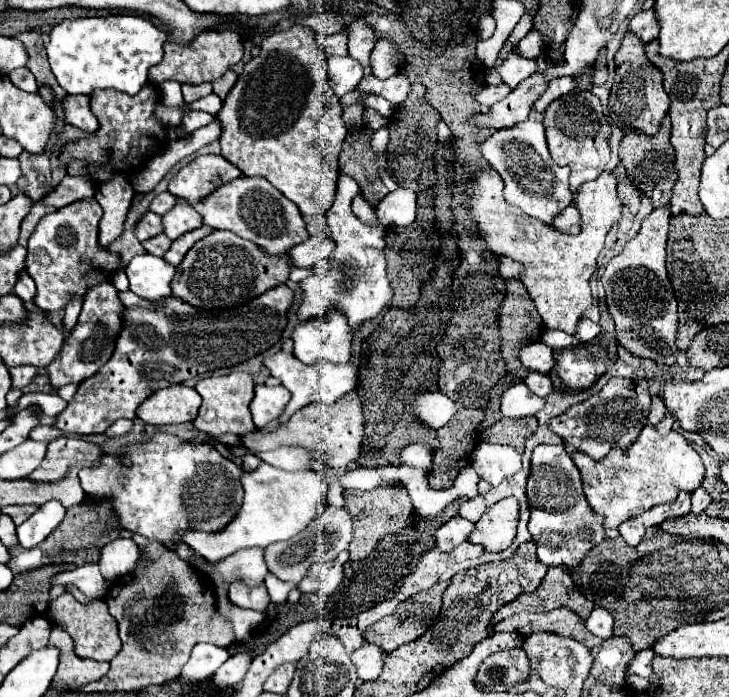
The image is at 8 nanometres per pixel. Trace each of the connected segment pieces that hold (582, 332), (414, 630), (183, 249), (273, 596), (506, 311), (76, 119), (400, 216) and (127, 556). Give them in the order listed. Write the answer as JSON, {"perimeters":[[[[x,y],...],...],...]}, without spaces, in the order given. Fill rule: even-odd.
{"perimeters":[[[[580,319],[578,333],[574,337],[584,343],[584,341],[592,341],[598,333],[600,333],[600,325],[598,323],[592,323],[590,319]]],[[[436,583],[434,587],[422,591],[422,593],[416,593],[412,597],[408,597],[406,601],[402,601],[396,611],[384,619],[380,619],[378,623],[370,625],[366,631],[364,631],[364,639],[368,643],[374,643],[374,645],[380,645],[382,649],[386,649],[386,653],[398,649],[400,645],[408,643],[408,641],[414,641],[418,639],[420,635],[424,635],[424,631],[434,623],[434,619],[438,617],[440,613],[440,607],[442,607],[442,593],[446,589],[446,583]]],[[[202,225],[200,229],[194,229],[194,231],[190,231],[190,233],[184,233],[182,237],[178,237],[178,241],[174,241],[174,243],[170,245],[170,249],[164,253],[166,263],[170,263],[170,265],[176,267],[176,265],[184,259],[184,255],[188,253],[188,249],[190,249],[196,241],[200,241],[202,237],[206,237],[206,235],[210,235],[210,233],[212,233],[212,229],[206,227],[206,225]]],[[[272,573],[266,575],[264,585],[268,587],[268,593],[270,593],[270,601],[272,601],[272,603],[284,603],[286,597],[288,597],[288,593],[294,589],[294,583],[278,581],[278,577],[274,577]]],[[[506,281],[506,297],[498,309],[498,329],[500,329],[500,353],[506,361],[506,369],[512,375],[518,375],[520,379],[524,379],[524,373],[528,373],[528,369],[524,369],[524,365],[518,359],[518,353],[524,345],[538,341],[540,333],[542,333],[542,319],[536,311],[536,305],[532,301],[532,297],[528,295],[526,287],[520,281]]],[[[66,95],[62,99],[62,107],[64,107],[64,123],[74,125],[86,133],[98,129],[98,121],[90,113],[90,99],[86,95]]],[[[398,187],[378,203],[376,213],[382,225],[394,225],[394,227],[410,225],[416,217],[416,193]]],[[[116,539],[102,549],[100,555],[100,571],[106,579],[124,577],[136,569],[136,561],[140,559],[140,549],[132,539]]]]}

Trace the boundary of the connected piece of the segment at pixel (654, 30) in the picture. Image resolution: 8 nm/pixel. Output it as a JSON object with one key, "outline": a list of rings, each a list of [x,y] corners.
{"outline":[[[654,9],[636,13],[636,15],[630,19],[628,31],[634,33],[634,35],[636,35],[640,41],[644,41],[644,43],[650,43],[652,39],[656,39],[656,37],[658,37],[658,23],[656,23],[656,17],[654,17]]]}

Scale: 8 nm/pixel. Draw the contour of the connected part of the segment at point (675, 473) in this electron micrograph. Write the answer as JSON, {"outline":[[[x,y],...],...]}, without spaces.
{"outline":[[[652,425],[642,429],[634,445],[626,449],[612,447],[600,461],[594,461],[584,453],[572,453],[572,461],[580,469],[584,495],[592,511],[604,515],[606,529],[616,529],[622,521],[636,517],[654,505],[674,501],[680,491],[692,493],[702,485],[706,471],[700,455],[680,433],[672,431],[662,437]]]}

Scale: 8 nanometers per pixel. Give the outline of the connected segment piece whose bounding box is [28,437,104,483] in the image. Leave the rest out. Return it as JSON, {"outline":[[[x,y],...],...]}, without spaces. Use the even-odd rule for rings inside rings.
{"outline":[[[58,437],[50,441],[44,461],[28,479],[34,483],[58,483],[74,465],[96,465],[104,451],[94,443],[78,443],[74,437]]]}

